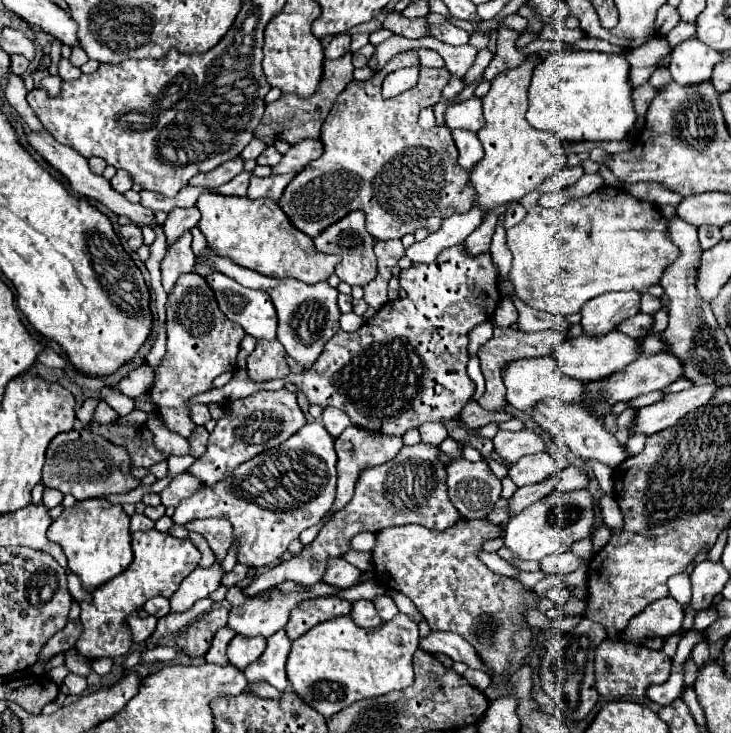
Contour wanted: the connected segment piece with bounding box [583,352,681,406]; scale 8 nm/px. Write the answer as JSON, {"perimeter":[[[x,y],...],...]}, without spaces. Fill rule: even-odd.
{"perimeter":[[[659,352],[655,356],[647,356],[647,354],[639,354],[637,360],[633,360],[631,364],[627,364],[623,370],[619,372],[613,372],[611,376],[607,376],[605,380],[595,380],[595,382],[587,382],[587,388],[585,388],[585,394],[583,398],[585,400],[605,400],[609,406],[617,404],[617,402],[629,402],[641,394],[647,394],[647,392],[653,392],[653,390],[663,390],[665,386],[673,384],[677,378],[681,376],[681,362],[669,354],[669,352]]]}

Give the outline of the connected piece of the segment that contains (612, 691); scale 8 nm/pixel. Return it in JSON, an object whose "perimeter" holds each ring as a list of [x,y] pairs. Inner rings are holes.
{"perimeter":[[[603,640],[595,652],[595,686],[605,698],[639,696],[643,698],[647,688],[653,684],[663,684],[671,674],[671,658],[661,650],[649,650],[635,642],[613,642]]]}

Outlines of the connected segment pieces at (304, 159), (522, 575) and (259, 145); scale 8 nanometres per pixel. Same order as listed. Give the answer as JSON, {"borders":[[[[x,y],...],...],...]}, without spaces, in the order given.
{"borders":[[[[303,140],[301,144],[295,144],[289,148],[289,152],[281,158],[279,164],[275,164],[271,170],[273,174],[297,174],[301,172],[313,158],[321,156],[323,144],[319,140]]],[[[519,572],[517,576],[513,576],[515,580],[519,580],[526,589],[532,589],[545,574],[543,572]]],[[[255,138],[255,140],[251,140],[251,142],[245,146],[245,152],[241,152],[239,158],[245,160],[245,162],[247,162],[247,160],[255,160],[255,158],[265,150],[265,148],[267,148],[267,146],[265,146],[261,140]]]]}

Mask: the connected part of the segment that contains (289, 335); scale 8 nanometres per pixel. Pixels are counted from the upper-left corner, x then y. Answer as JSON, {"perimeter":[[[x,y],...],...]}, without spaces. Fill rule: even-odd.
{"perimeter":[[[205,248],[199,256],[195,256],[195,264],[207,264],[209,268],[233,278],[235,282],[239,282],[245,288],[257,288],[269,294],[275,310],[277,310],[277,318],[279,318],[279,326],[277,326],[277,338],[279,342],[285,346],[287,354],[299,362],[305,370],[309,370],[317,356],[323,352],[325,342],[331,340],[333,334],[337,334],[339,330],[339,308],[337,308],[337,290],[331,288],[327,282],[317,282],[313,286],[307,286],[305,282],[299,282],[295,278],[271,278],[271,276],[263,276],[259,272],[253,272],[249,268],[237,266],[235,262],[231,262],[227,256],[217,254],[213,248]]]}

